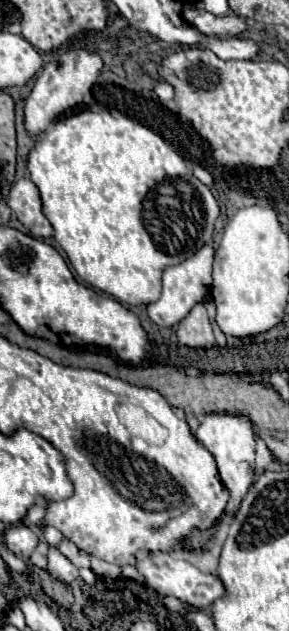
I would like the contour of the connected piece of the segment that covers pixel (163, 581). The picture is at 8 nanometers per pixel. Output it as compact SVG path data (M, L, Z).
M138 550L136 556L136 570L138 574L144 578L144 582L154 588L160 594L166 596L176 596L182 602L188 602L196 608L202 606L210 606L216 598L220 598L224 594L224 586L218 580L218 576L214 574L202 574L198 568L194 568L190 562L186 560L178 560L168 552L148 552L148 550Z

